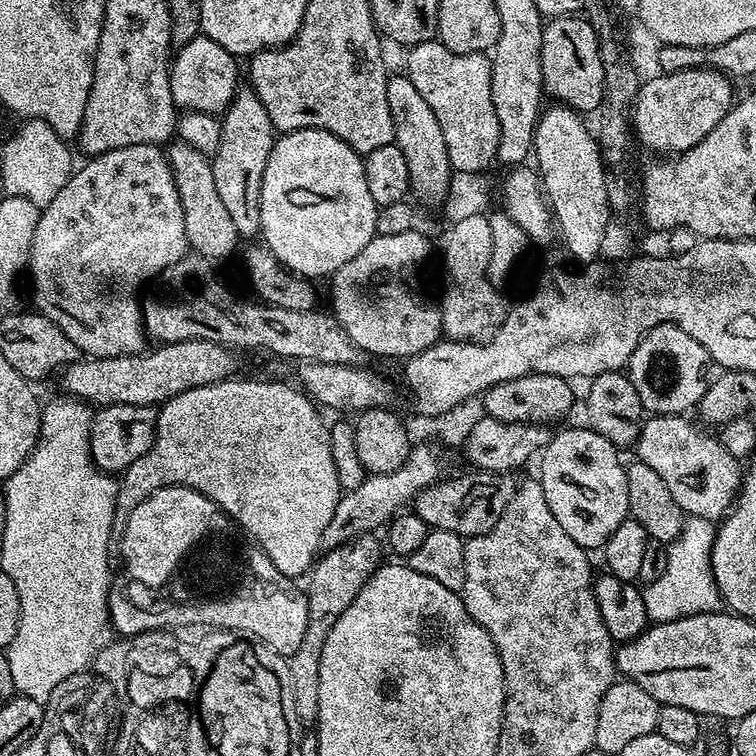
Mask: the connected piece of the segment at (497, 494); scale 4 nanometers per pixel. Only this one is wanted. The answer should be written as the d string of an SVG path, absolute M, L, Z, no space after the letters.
M472 470L469 473L469 476L456 476L453 480L446 478L431 484L414 497L414 513L428 524L429 529L450 530L450 534L465 538L494 530L498 518L502 518L502 510L506 510L518 487L517 481L512 481L511 475L498 472Z

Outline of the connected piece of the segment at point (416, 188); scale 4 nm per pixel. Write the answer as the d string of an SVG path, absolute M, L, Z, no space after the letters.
M406 74L389 75L386 98L390 102L390 114L394 118L394 143L402 150L402 154L406 154L406 166L410 166L411 199L417 205L425 204L428 208L439 209L448 197L454 173L446 150L446 138L442 138L442 126L438 126L434 110L430 110L429 104L423 100L422 94L418 94L414 82L410 82Z

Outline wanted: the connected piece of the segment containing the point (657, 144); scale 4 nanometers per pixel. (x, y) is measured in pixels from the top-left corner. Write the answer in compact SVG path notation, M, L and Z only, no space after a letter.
M711 66L670 72L639 85L631 110L635 139L656 152L679 154L707 139L734 103L729 77Z

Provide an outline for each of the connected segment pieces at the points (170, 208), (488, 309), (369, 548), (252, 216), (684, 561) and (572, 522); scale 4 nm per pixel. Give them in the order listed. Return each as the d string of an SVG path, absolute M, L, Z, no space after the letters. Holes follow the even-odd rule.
M77 167L38 218L26 265L27 275L32 275L34 308L54 322L85 357L135 356L146 348L136 291L147 278L148 268L167 268L189 247L175 175L116 176L108 184L112 192L100 200L100 220L88 216L96 212L96 200L88 208L84 200L88 188L80 188L80 180L84 172ZM64 212L84 212L80 224L72 224L72 232L64 232Z
M483 211L459 219L447 225L444 237L440 240L440 252L444 255L444 293L438 299L440 317L444 327L443 335L449 340L483 341L496 331L496 327L503 322L509 305L504 304L504 292L490 282L487 267L490 266L491 236L490 222Z
M365 534L357 537L352 541L348 541L345 544L340 544L336 548L329 549L324 555L319 557L319 560L313 565L311 572L309 573L308 584L306 583L305 596L307 598L307 628L306 638L302 640L298 650L289 657L288 668L291 674L291 684L294 690L294 704L292 705L293 715L296 715L304 722L308 724L315 723L317 716L317 704L318 704L318 666L321 665L321 652L322 646L325 644L326 634L333 628L334 622L337 621L342 614L343 610L346 610L346 606L353 601L353 598L360 593L362 586L378 569L382 562L380 557L380 548L382 552L382 544L374 539L373 535Z
M244 86L237 91L227 112L223 113L220 125L222 142L210 160L215 189L218 190L239 235L244 238L252 235L255 237L260 230L262 178L266 174L266 162L270 158L274 143L270 114L266 114L266 106L262 106L258 94L252 91L251 87Z
M697 516L685 519L682 534L678 534L674 543L667 545L668 557L665 573L643 589L649 621L665 624L671 620L686 618L694 614L715 612L721 607L720 591L716 585L716 576L712 573L712 548L716 545L716 530L717 525L711 520L703 520Z
M587 426L581 428L564 428L560 433L549 439L548 445L542 449L540 460L540 476L538 483L542 486L542 494L546 494L546 502L554 518L562 525L562 530L578 542L585 550L603 549L604 544L622 526L622 522L629 519L628 511L628 473L625 465L620 465L618 450L615 445L604 436L598 434L594 429Z

